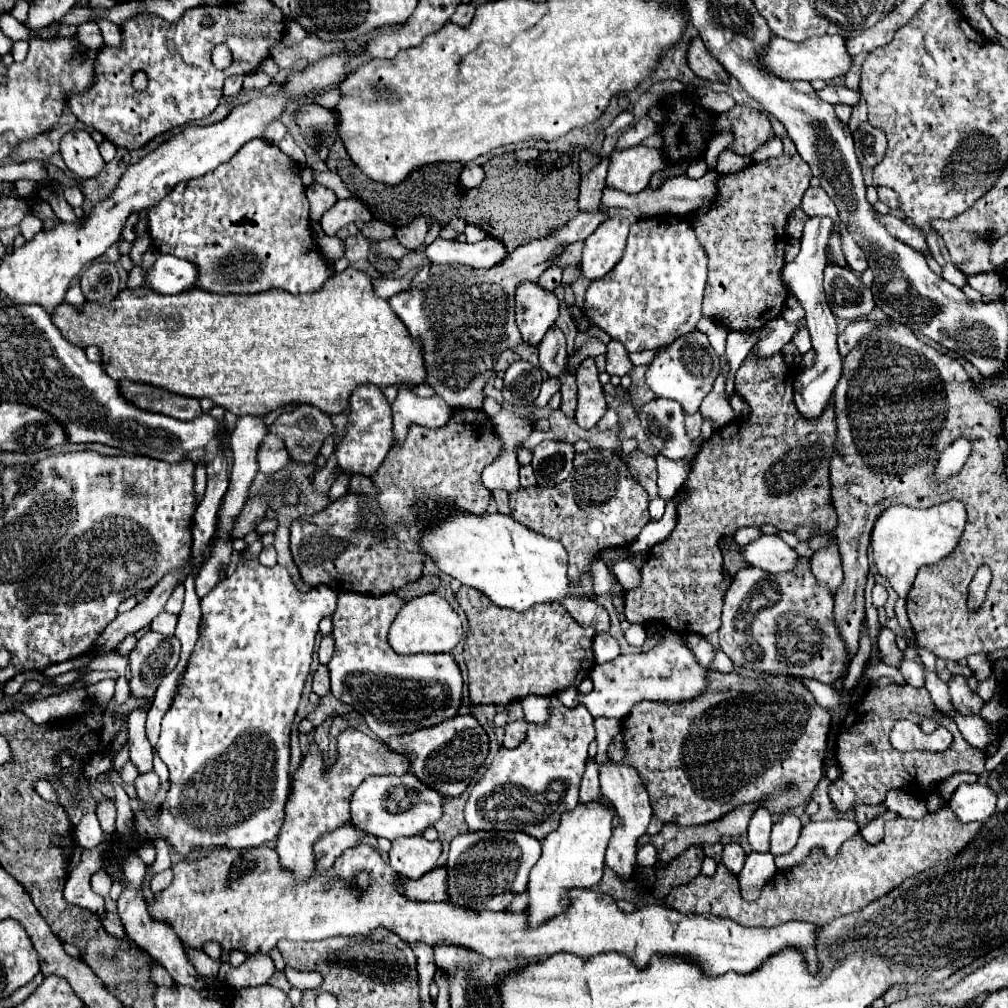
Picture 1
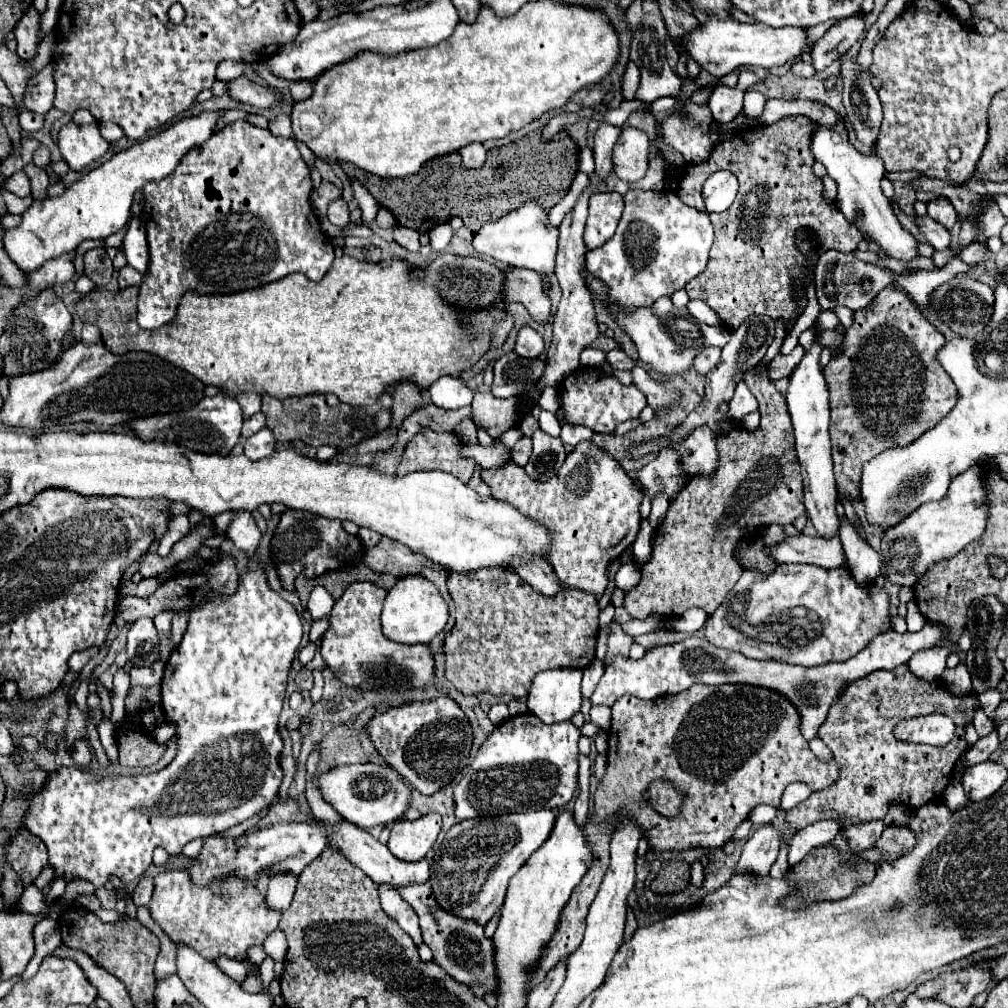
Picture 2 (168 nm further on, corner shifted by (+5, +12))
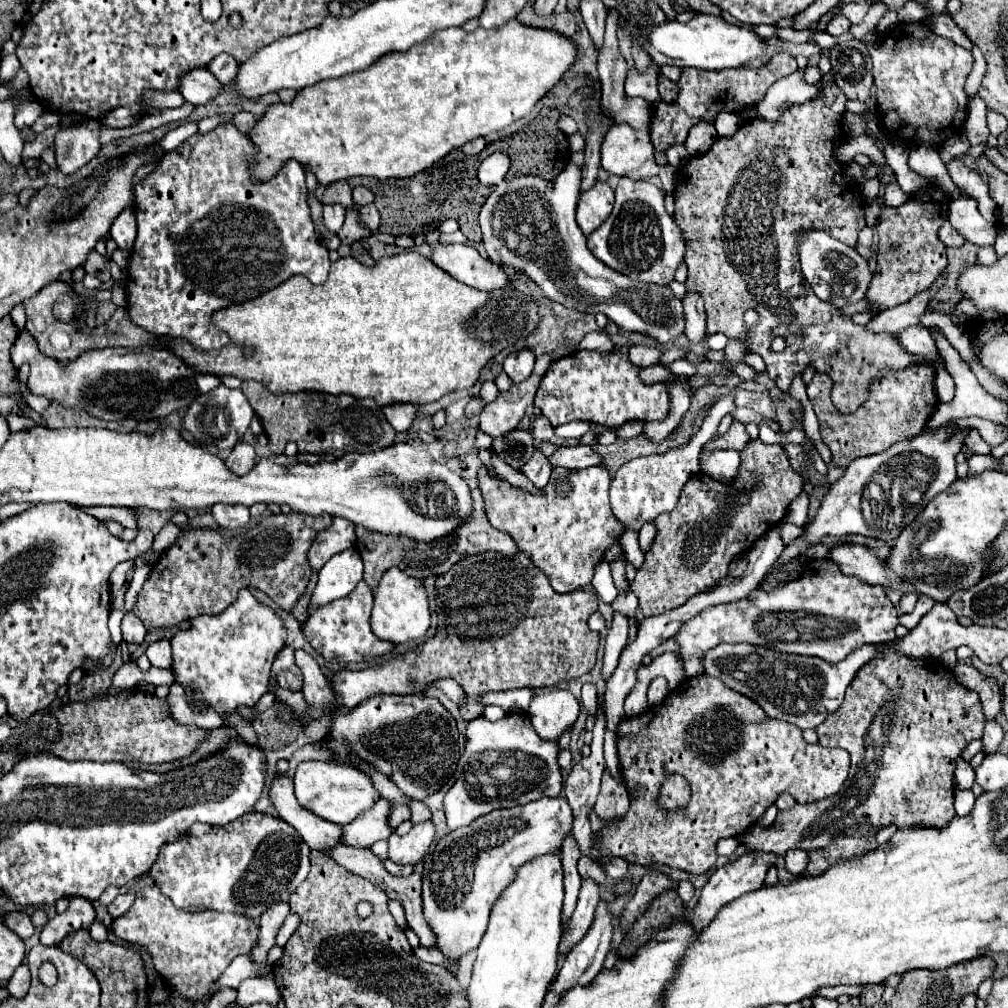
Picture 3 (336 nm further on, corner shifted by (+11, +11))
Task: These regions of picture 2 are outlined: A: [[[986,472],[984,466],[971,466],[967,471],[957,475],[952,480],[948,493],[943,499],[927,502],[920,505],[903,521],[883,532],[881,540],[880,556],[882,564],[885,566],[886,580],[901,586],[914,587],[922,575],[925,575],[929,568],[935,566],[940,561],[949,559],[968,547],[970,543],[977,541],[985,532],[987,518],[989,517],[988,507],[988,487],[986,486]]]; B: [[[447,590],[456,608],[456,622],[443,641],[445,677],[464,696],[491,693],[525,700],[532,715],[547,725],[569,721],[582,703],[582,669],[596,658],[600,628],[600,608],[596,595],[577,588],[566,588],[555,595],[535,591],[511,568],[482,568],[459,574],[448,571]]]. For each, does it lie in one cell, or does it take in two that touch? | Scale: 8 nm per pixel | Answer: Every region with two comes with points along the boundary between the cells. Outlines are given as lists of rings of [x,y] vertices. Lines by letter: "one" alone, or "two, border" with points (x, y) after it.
A: one
B: two, border (581, 670), (569, 666), (541, 670), (531, 680), (527, 695), (523, 699)

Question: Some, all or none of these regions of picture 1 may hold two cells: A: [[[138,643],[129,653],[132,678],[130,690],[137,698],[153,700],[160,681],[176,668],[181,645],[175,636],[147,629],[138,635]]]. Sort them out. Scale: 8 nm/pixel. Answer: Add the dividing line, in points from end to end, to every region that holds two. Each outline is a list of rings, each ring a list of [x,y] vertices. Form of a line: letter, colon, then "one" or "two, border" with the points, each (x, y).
A: one

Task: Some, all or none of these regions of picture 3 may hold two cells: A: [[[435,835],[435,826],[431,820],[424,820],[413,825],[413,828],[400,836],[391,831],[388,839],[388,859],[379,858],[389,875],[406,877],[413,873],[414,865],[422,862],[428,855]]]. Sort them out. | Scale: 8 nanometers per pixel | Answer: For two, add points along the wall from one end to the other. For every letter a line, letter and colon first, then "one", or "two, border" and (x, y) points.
A: two, border (387, 859), (396, 863), (413, 865)

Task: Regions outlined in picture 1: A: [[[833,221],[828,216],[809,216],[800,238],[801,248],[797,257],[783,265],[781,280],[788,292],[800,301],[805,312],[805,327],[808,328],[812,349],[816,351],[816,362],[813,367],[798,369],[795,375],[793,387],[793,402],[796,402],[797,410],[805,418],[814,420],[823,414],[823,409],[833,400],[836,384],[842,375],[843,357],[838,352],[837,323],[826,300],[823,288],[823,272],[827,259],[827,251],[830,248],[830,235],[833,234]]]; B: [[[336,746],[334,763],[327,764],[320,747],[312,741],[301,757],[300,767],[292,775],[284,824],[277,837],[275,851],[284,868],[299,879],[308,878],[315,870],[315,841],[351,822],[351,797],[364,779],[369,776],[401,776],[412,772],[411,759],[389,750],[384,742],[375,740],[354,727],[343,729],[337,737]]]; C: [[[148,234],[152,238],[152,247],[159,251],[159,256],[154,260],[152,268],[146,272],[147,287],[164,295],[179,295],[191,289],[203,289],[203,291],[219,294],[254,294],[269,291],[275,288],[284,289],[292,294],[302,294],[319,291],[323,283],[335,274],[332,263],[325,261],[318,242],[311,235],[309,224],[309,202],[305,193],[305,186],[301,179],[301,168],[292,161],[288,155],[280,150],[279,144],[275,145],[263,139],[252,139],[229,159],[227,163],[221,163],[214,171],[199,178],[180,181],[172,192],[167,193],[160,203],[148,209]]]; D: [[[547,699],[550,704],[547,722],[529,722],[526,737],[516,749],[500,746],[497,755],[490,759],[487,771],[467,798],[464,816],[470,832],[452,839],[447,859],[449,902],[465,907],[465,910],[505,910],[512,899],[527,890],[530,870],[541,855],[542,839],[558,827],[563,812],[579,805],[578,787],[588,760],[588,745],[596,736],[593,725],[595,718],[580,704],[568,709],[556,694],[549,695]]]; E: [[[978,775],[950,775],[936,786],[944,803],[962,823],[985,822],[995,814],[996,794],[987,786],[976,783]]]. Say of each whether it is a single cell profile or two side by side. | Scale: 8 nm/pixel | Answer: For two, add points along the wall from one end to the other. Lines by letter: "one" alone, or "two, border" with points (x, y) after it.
A: one
B: one
C: two, border (159, 254), (169, 253), (188, 260), (199, 272), (195, 282), (197, 287)
D: two, border (470, 832), (493, 829), (498, 831), (520, 830), (530, 834), (540, 842)
E: two, border (975, 782), (963, 782), (952, 793), (946, 803)

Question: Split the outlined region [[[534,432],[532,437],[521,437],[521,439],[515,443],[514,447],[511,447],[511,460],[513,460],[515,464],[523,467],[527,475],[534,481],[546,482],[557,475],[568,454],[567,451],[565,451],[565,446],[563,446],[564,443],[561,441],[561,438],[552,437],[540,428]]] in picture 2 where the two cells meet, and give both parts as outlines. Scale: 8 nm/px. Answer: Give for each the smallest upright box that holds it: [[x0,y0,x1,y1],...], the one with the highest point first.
[[524,428,567,482],[510,437,532,467]]

